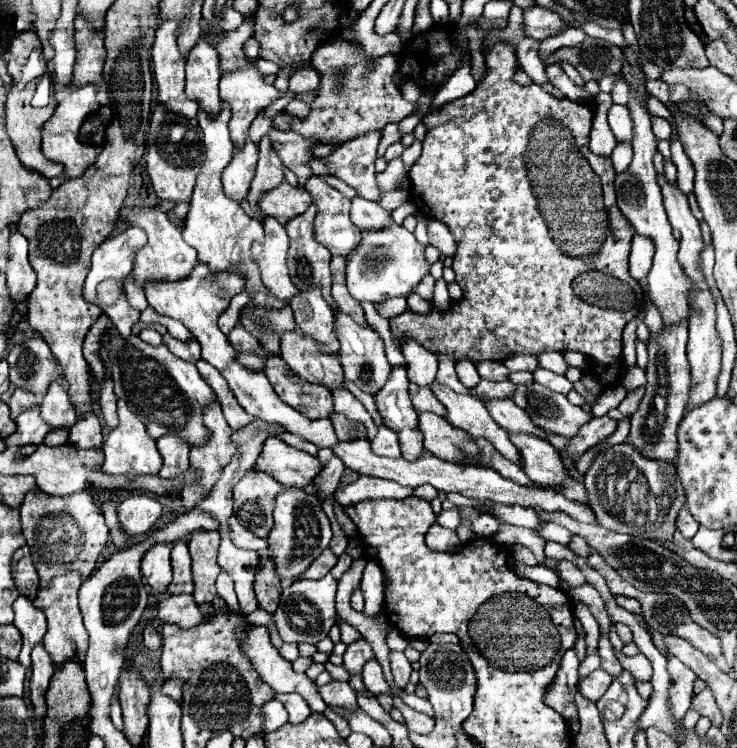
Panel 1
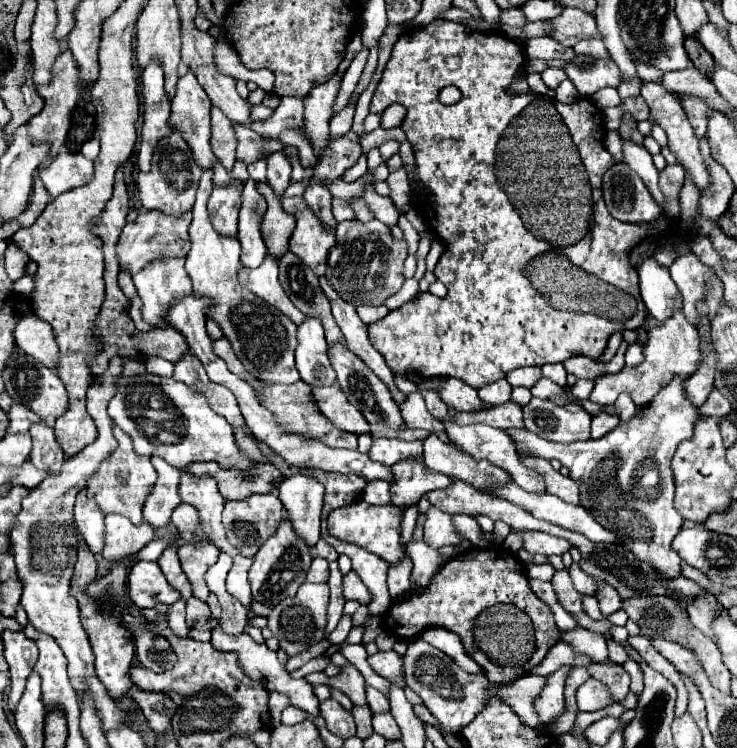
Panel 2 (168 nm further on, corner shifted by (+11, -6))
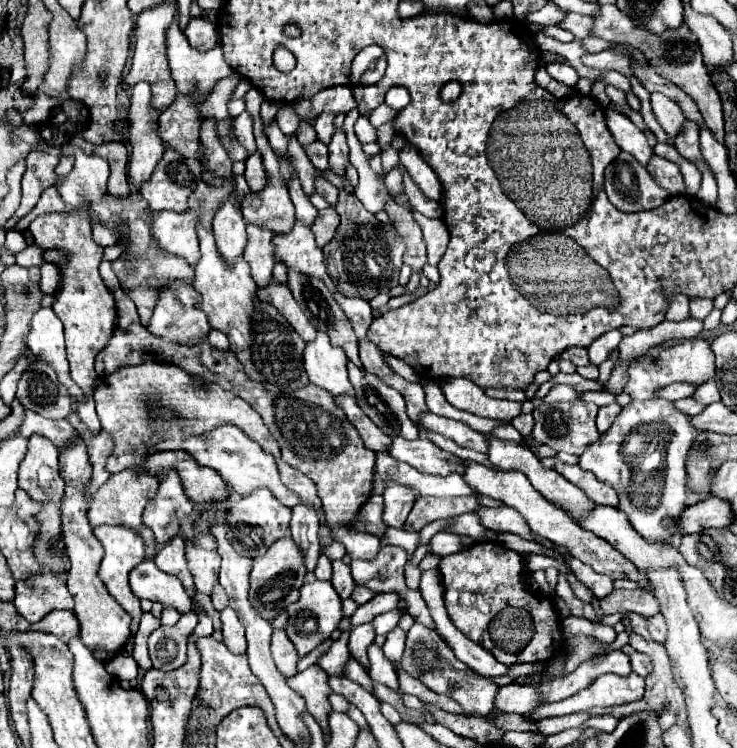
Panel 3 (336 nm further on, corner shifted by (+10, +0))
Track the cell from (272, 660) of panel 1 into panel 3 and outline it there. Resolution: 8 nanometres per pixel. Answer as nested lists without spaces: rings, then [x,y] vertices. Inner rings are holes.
[[[310,666],[310,668],[302,670],[300,674],[288,678],[288,686],[292,690],[296,690],[306,700],[308,712],[322,726],[322,730],[328,732],[326,716],[328,716],[328,712],[332,708],[330,702],[328,702],[328,694],[332,690],[326,684],[326,672],[320,666]]]

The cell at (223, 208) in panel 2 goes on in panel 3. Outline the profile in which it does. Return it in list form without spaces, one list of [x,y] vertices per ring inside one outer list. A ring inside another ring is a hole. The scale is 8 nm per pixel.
[[[224,200],[214,214],[212,230],[218,240],[218,250],[226,260],[236,260],[246,248],[246,222],[234,200]]]

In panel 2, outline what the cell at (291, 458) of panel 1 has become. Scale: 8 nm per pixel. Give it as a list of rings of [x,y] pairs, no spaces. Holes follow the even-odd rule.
[[[215,462],[189,464],[185,470],[189,470],[189,474],[213,474],[213,478],[217,478],[217,488],[225,500],[245,500],[249,494],[271,492],[275,484],[283,480],[281,472],[269,462],[257,464],[247,472],[223,470]]]

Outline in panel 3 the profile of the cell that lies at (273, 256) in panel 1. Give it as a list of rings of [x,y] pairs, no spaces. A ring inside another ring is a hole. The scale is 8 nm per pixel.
[[[274,278],[268,282],[268,286],[258,288],[258,298],[264,302],[270,302],[278,308],[278,312],[282,312],[282,316],[286,316],[286,320],[292,324],[292,328],[308,342],[314,340],[314,332],[316,328],[310,324],[310,320],[304,316],[302,308],[298,306],[298,302],[294,300],[292,292],[288,290],[286,284],[276,282]]]

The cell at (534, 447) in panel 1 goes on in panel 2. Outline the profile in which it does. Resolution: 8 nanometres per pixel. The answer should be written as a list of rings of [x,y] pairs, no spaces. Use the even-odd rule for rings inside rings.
[[[523,456],[521,460],[527,468],[533,468],[535,472],[539,472],[545,478],[549,494],[555,494],[569,504],[579,504],[579,482],[577,480],[573,480],[569,476],[563,476],[561,472],[553,470],[553,466],[543,458]]]

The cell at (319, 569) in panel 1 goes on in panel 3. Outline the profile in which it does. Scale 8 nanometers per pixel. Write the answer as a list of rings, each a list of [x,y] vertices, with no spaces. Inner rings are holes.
[[[320,554],[318,564],[316,564],[316,570],[314,570],[314,576],[318,580],[330,580],[330,576],[332,576],[332,564],[330,564],[330,558],[328,556]]]

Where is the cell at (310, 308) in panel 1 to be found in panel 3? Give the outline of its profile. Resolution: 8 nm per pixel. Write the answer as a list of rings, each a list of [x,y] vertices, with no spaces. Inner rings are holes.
[[[318,332],[304,348],[304,368],[308,380],[330,394],[352,394],[352,384],[346,372],[346,354],[342,348],[332,346],[326,332]]]

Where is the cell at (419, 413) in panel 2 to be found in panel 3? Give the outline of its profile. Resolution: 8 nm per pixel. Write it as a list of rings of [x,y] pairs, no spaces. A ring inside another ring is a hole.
[[[422,412],[418,424],[422,428],[434,430],[434,432],[438,432],[438,434],[454,440],[462,448],[470,448],[470,450],[478,450],[478,452],[486,452],[486,448],[488,448],[486,436],[480,434],[480,432],[476,432],[476,430],[472,430],[464,422],[442,418],[442,416],[436,416],[432,412]]]

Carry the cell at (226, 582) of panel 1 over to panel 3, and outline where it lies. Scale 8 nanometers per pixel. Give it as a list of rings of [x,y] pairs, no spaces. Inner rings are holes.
[[[220,584],[214,586],[214,592],[212,592],[212,604],[214,604],[214,608],[216,608],[218,612],[224,610],[224,608],[228,606],[228,596],[226,596],[224,588],[220,588]]]

